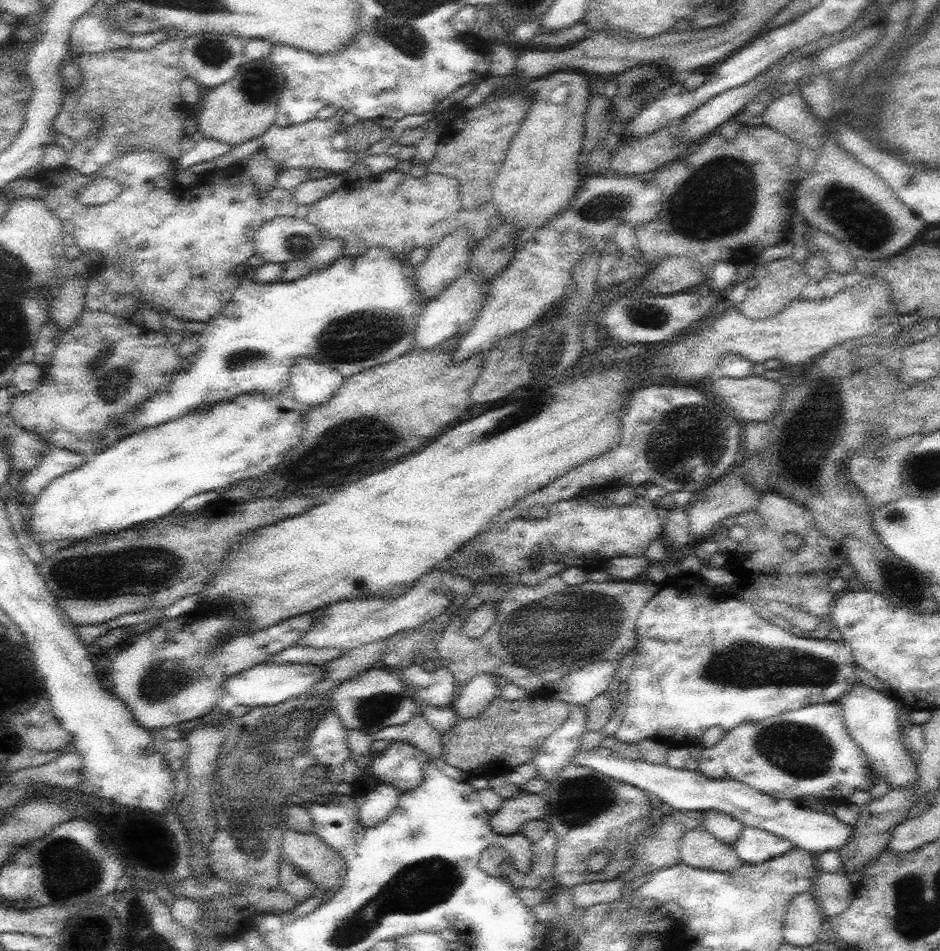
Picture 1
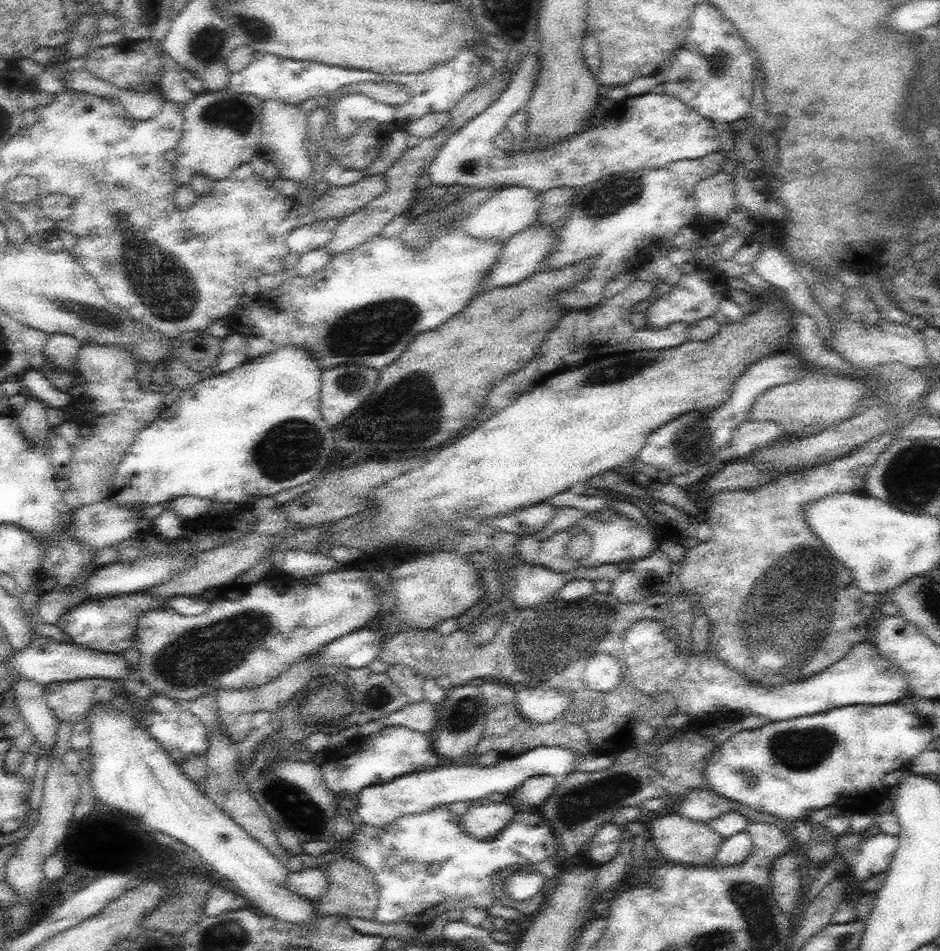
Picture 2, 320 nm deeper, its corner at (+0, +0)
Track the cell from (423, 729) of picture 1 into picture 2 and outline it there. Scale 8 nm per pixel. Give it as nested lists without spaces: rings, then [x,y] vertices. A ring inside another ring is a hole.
[[[428,699],[416,704],[407,704],[399,712],[394,712],[384,718],[382,722],[387,726],[404,726],[418,732],[428,733],[432,731],[436,722],[435,703]]]

